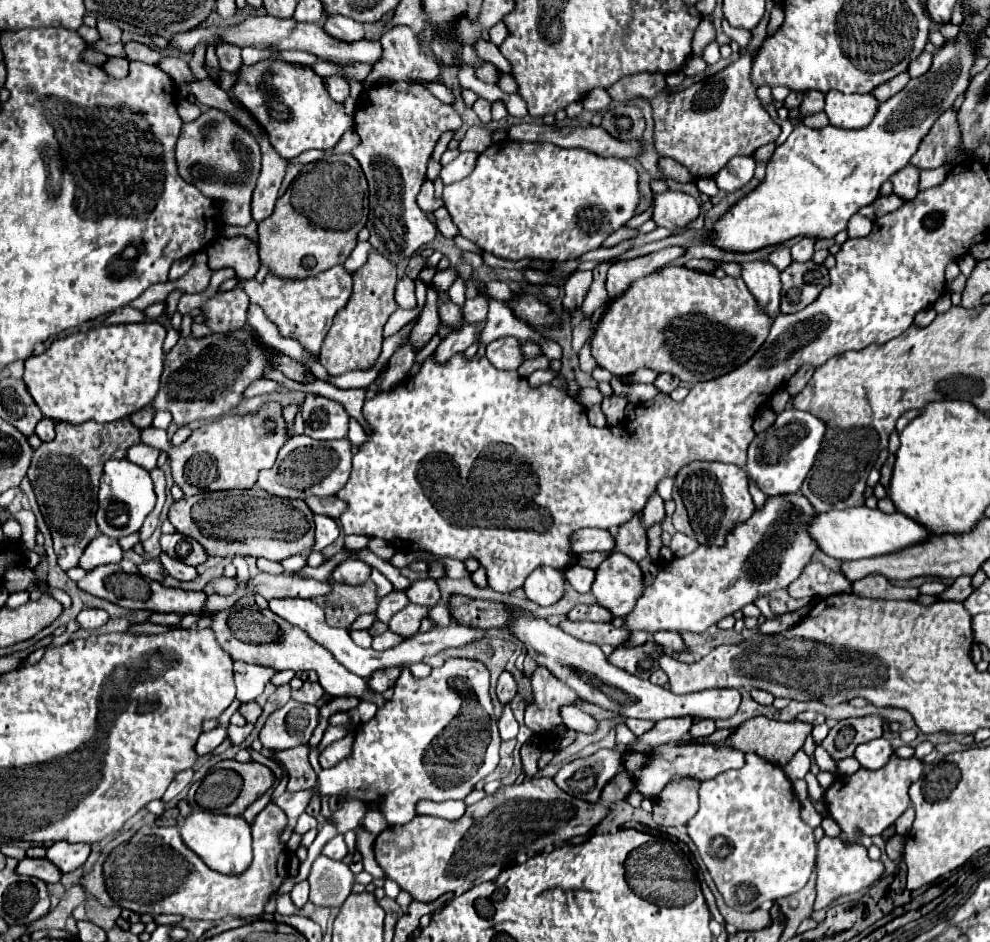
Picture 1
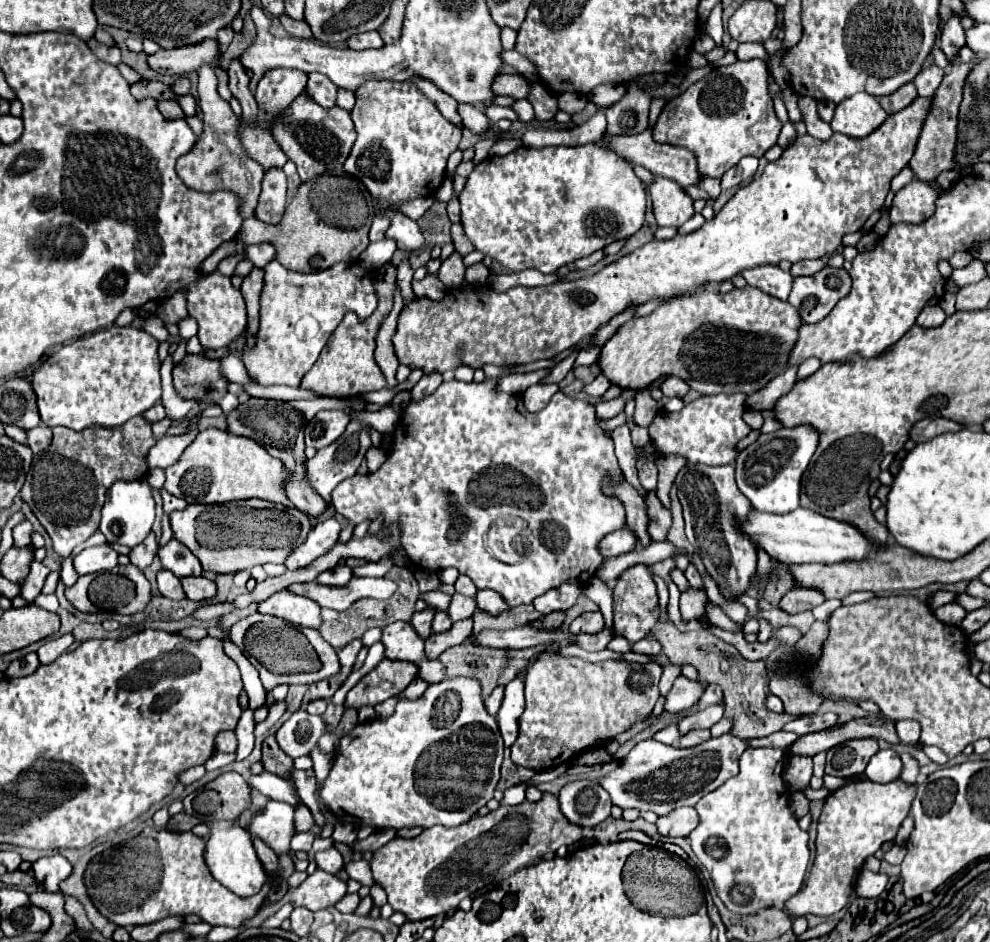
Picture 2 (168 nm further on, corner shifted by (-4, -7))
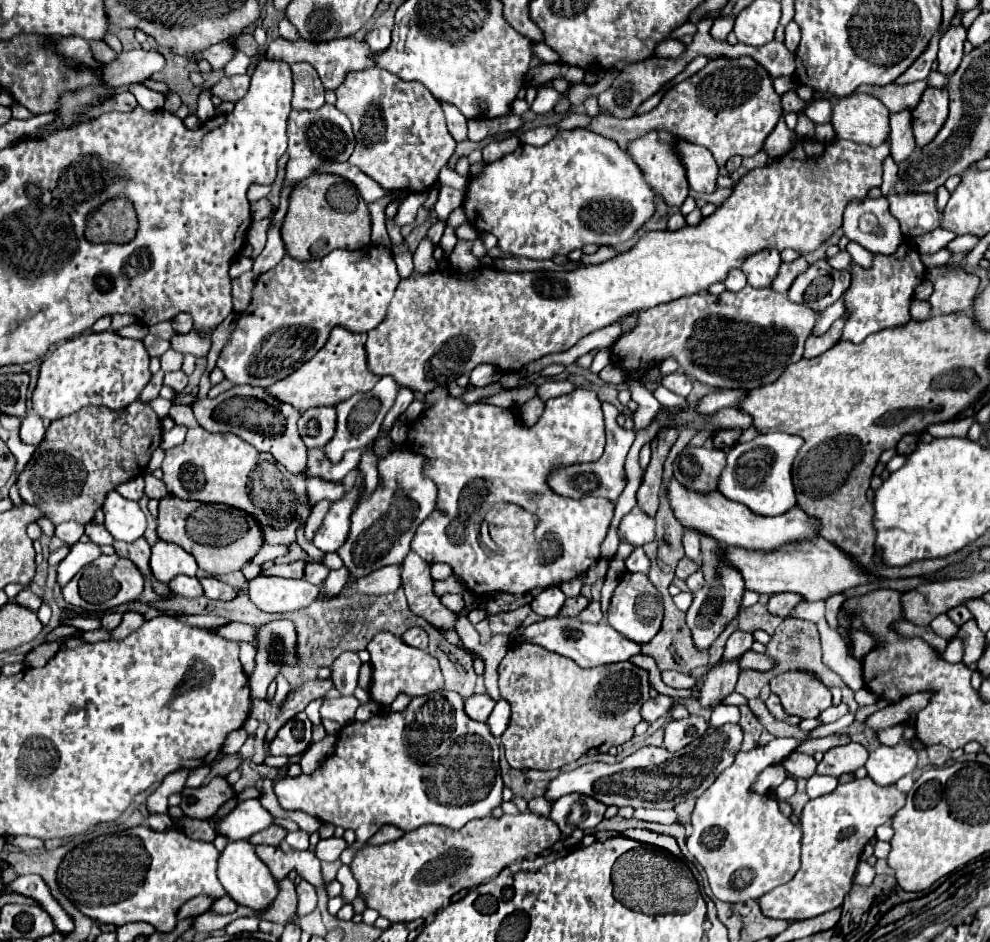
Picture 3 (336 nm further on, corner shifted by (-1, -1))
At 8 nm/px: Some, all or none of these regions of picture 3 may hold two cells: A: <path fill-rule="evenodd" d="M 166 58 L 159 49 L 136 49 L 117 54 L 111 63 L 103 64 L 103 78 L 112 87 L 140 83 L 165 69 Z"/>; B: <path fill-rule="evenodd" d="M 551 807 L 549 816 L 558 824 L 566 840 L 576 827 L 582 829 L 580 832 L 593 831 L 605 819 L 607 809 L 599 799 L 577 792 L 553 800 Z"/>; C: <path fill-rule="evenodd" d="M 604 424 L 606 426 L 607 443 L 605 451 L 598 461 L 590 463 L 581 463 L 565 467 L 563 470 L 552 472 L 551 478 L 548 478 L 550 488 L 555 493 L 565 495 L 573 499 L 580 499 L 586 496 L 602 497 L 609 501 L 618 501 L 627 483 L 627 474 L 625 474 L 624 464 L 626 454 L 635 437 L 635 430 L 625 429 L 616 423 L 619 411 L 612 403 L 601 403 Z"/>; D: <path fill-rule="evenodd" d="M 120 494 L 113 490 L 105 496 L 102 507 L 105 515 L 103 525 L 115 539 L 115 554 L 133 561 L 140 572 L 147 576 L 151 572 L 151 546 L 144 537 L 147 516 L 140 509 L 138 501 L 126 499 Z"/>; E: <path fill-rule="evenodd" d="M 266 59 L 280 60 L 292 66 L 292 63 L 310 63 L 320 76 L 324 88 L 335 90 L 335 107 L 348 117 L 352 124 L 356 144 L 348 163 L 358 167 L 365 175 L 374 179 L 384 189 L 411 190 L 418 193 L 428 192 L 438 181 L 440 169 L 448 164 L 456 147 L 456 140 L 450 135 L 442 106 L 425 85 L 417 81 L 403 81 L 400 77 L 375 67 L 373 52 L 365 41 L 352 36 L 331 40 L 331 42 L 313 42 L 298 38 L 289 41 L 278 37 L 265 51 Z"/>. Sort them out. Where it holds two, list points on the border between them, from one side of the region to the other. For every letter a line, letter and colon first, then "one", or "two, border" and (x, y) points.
A: one
B: one
C: one
D: two, border (143, 536), (136, 538), (132, 542), (115, 541)
E: two, border (374, 66), (361, 70), (352, 70), (334, 89)

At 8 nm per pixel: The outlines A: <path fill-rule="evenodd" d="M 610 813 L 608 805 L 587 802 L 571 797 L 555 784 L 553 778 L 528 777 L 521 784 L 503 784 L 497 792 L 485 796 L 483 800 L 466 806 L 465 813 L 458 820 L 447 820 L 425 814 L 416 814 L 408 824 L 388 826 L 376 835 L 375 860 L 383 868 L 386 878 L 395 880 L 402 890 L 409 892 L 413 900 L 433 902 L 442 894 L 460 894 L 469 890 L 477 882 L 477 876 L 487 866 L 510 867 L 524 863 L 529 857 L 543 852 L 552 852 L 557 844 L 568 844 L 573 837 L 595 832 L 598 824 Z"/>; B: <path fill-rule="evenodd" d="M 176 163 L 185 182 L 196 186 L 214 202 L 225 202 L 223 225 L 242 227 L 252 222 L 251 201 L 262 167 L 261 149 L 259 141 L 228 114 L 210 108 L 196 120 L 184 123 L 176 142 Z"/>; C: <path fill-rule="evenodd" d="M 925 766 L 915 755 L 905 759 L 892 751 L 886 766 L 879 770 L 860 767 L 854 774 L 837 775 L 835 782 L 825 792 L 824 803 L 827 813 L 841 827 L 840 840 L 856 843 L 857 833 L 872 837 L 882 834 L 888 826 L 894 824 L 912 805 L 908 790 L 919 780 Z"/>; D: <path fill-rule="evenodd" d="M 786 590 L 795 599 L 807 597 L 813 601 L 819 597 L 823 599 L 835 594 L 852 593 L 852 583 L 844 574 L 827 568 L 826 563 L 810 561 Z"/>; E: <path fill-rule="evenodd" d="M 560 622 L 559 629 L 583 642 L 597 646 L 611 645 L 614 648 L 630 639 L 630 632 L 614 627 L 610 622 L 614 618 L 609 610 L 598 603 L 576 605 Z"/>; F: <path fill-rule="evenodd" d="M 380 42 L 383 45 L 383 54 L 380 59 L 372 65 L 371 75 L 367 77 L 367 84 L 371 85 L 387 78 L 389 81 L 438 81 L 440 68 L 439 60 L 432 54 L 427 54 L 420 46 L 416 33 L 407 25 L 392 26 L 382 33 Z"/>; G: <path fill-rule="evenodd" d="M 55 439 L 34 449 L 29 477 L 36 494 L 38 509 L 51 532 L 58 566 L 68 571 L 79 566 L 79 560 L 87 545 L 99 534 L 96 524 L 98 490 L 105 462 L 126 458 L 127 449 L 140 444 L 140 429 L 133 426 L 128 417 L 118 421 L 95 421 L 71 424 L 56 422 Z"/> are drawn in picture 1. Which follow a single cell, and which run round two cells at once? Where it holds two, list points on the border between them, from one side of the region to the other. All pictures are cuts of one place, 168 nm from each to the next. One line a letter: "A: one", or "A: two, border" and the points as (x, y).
A: one
B: one
C: one
D: one
E: two, border (567, 618), (588, 620), (609, 623)
F: one
G: one

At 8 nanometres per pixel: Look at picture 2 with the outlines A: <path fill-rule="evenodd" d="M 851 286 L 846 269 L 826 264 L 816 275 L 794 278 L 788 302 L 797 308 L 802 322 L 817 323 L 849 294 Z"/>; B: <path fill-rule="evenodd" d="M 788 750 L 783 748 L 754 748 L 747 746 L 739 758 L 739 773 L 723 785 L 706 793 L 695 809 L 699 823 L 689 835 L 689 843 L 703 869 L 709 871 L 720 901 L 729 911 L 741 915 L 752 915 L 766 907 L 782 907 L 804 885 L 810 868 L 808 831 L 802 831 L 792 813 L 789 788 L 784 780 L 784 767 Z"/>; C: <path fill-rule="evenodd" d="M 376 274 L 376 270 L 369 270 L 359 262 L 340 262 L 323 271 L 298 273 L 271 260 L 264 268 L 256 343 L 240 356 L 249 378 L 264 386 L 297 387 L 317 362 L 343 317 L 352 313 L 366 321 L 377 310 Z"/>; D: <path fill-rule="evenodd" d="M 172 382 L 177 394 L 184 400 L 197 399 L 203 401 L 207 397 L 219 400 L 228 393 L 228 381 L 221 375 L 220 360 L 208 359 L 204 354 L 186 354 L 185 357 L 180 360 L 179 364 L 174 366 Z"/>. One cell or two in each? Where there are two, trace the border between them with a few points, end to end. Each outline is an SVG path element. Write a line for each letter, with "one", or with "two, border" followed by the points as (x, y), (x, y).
A: one
B: one
C: one
D: one

